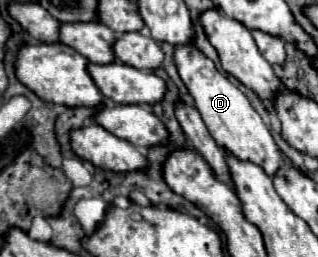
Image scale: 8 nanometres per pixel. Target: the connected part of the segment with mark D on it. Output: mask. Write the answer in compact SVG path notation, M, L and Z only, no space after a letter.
M177 46L175 62L177 62L177 70L179 70L185 86L189 88L191 96L195 98L197 110L199 110L205 126L209 128L209 134L219 144L219 148L223 148L227 154L235 156L237 160L245 160L245 162L253 162L253 164L261 166L273 178L277 174L277 168L281 168L281 164L285 164L285 156L281 154L269 128L263 124L261 116L253 110L253 106L249 104L245 94L239 88L235 88L215 68L215 64L207 56L203 56L195 46Z

